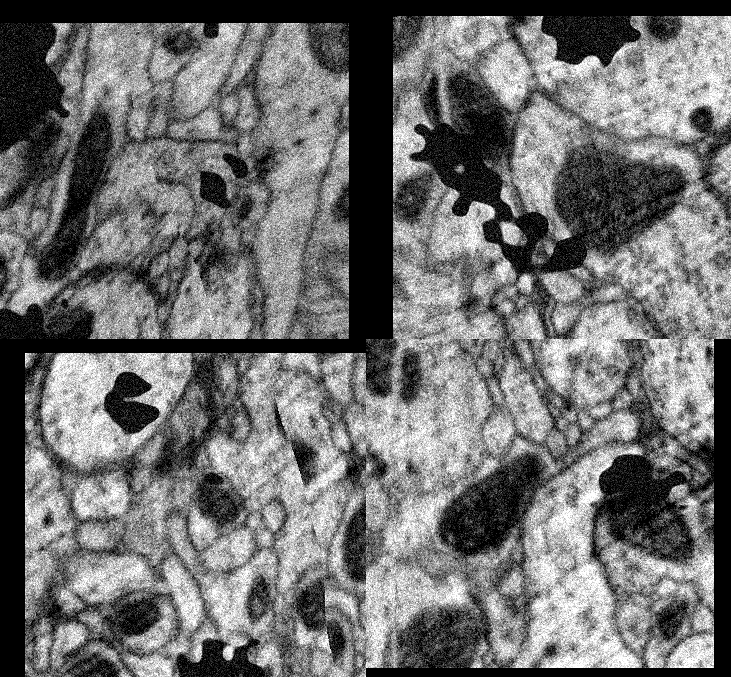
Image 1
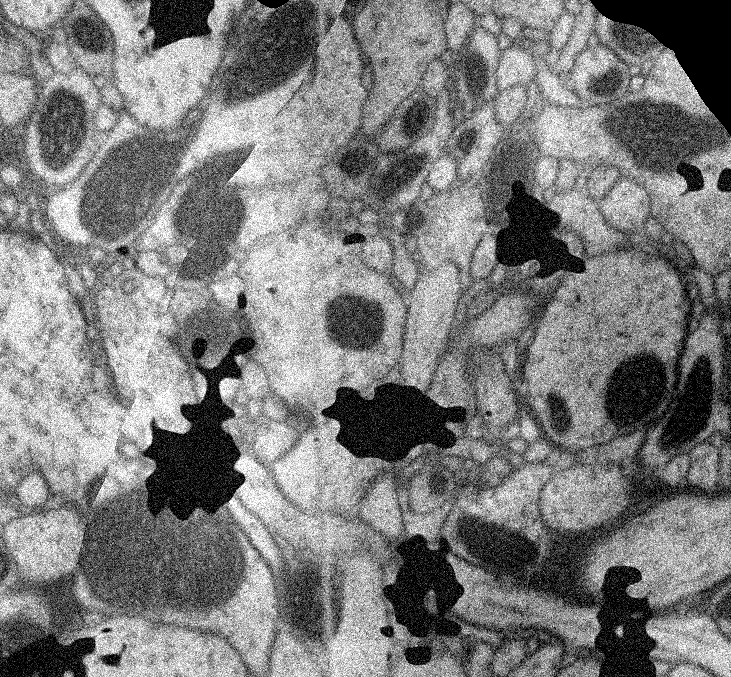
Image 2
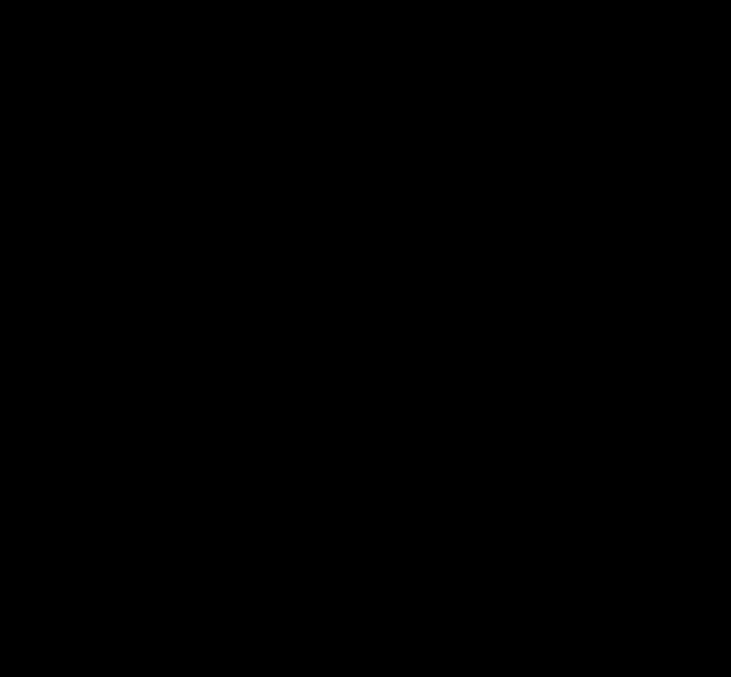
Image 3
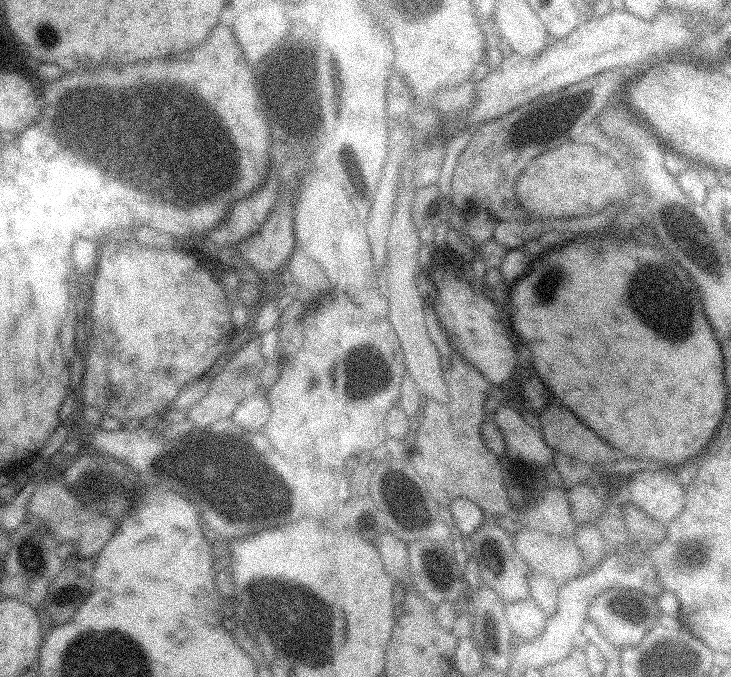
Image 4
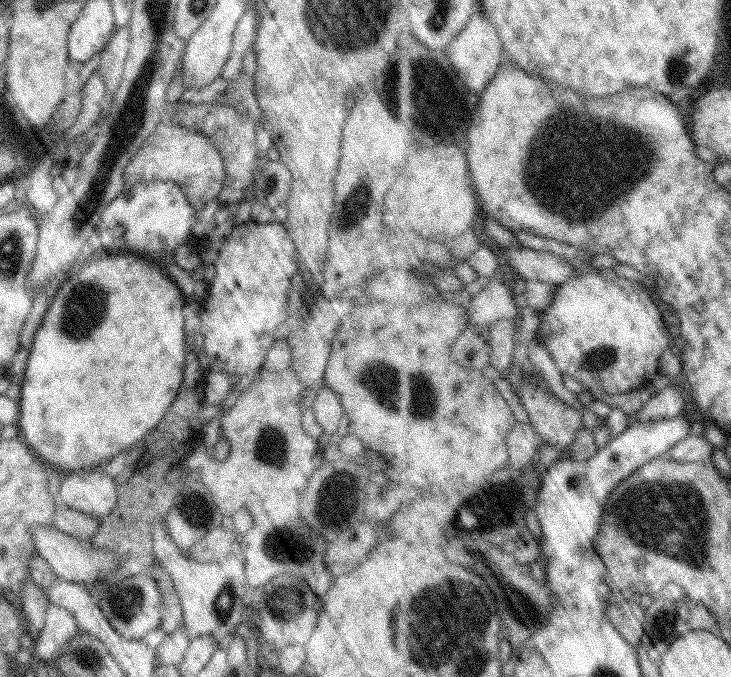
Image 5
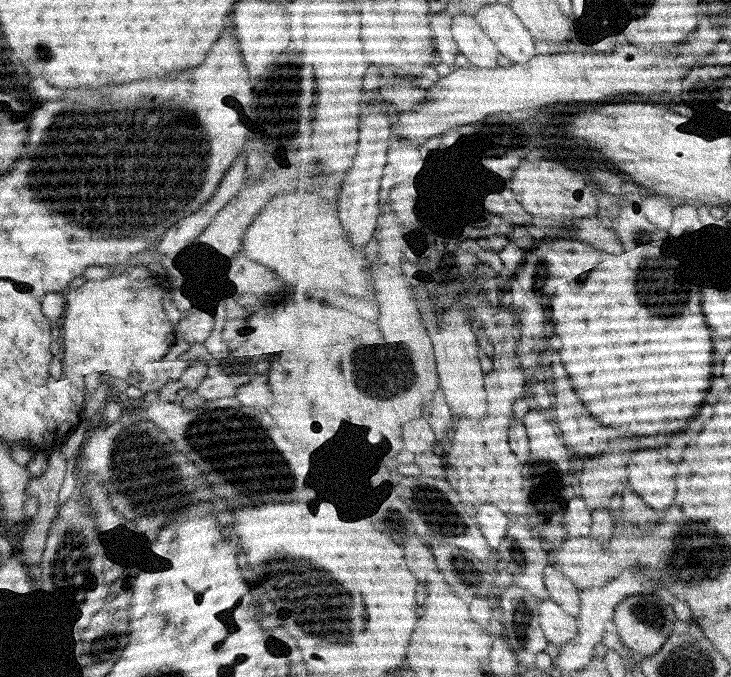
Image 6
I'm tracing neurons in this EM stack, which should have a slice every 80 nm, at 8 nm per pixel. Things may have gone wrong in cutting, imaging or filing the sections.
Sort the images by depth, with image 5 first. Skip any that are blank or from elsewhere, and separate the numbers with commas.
5, 1, 4, 6, 2

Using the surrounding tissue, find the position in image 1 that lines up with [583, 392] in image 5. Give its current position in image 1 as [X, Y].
[560, 398]

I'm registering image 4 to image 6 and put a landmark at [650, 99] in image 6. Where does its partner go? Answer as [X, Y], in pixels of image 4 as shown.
[685, 55]

